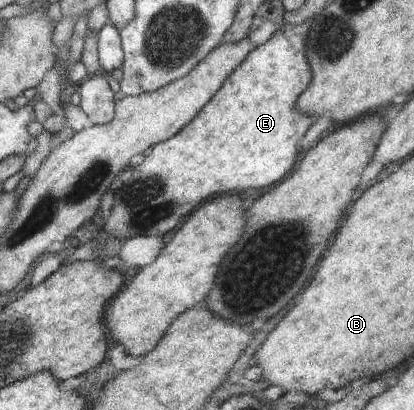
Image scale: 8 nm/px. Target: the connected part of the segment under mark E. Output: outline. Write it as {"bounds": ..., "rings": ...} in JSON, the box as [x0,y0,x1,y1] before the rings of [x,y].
{"bounds":[98,18,314,241],"rings":[[[314,18],[302,24],[282,23],[264,44],[252,49],[244,58],[244,62],[228,74],[223,86],[186,128],[174,138],[153,146],[144,162],[132,167],[130,178],[113,189],[112,216],[105,222],[98,221],[99,226],[110,235],[125,241],[135,236],[161,237],[172,232],[180,224],[180,220],[189,218],[192,206],[208,194],[248,194],[255,188],[284,179],[300,156],[298,142],[302,140],[313,121],[308,114],[300,114],[294,108],[296,98],[308,88],[312,78],[308,62],[304,58],[304,40],[308,36],[312,20]]]}

